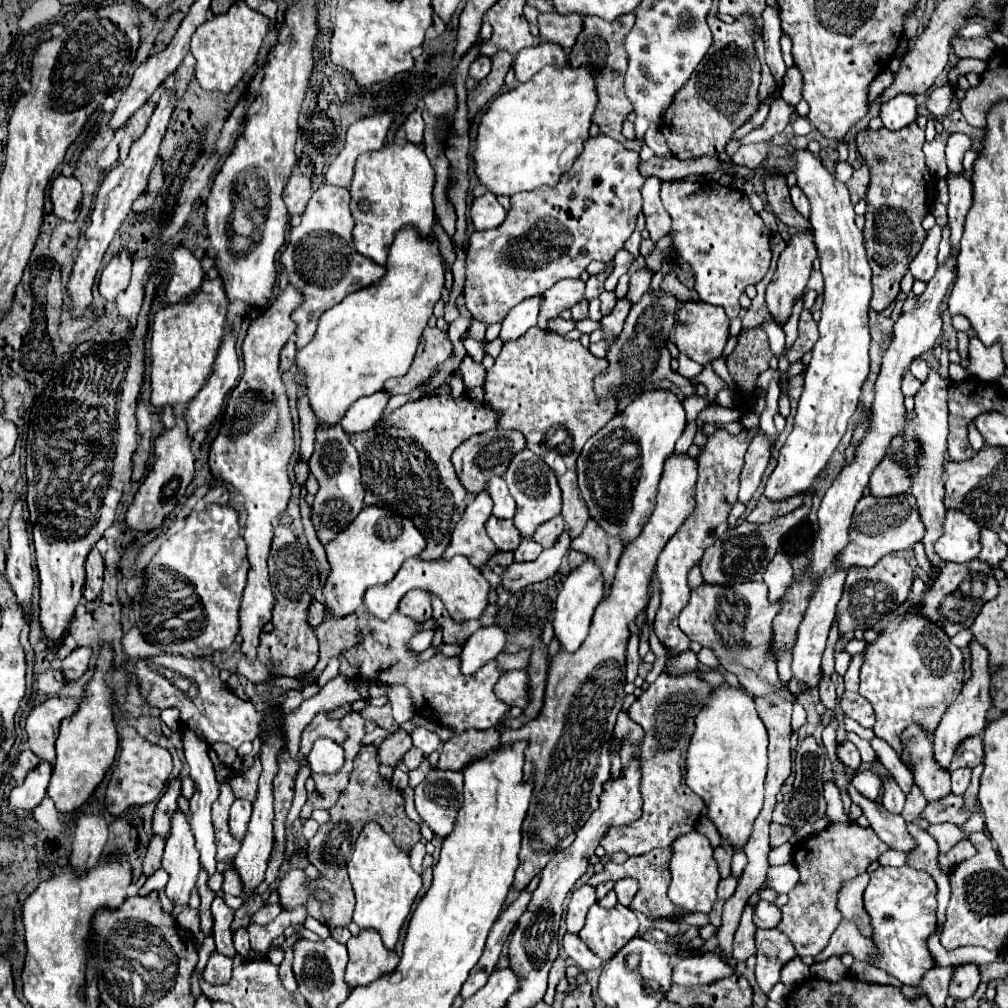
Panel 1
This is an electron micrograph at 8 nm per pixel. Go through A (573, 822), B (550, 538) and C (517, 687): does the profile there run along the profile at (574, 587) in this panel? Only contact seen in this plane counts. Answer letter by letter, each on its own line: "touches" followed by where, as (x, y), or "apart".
A: touches (588, 631)
B: apart
C: apart

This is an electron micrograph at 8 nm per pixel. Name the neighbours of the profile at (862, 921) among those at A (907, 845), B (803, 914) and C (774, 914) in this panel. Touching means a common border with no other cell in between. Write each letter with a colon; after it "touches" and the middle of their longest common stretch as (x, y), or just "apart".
A: apart
B: touches (838, 890)
C: apart

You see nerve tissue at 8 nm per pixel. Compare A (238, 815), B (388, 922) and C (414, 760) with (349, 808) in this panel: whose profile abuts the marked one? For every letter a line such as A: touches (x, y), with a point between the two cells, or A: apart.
A: apart
B: touches (352, 850)
C: apart

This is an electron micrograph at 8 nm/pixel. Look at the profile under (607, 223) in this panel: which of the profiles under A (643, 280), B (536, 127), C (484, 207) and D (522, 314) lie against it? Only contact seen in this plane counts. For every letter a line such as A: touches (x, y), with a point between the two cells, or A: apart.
A: apart
B: touches (561, 175)
C: touches (496, 226)
D: touches (517, 304)

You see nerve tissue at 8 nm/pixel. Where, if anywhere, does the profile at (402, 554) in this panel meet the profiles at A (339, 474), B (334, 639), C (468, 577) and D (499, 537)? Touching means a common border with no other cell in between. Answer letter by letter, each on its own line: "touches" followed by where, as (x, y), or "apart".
A: touches (345, 527)
B: touches (342, 618)
C: touches (387, 581)
D: apart

